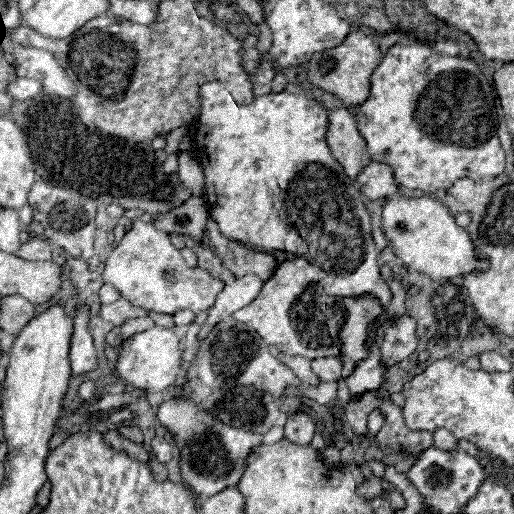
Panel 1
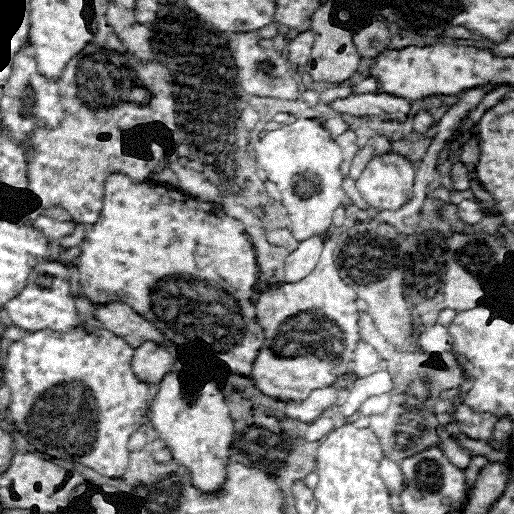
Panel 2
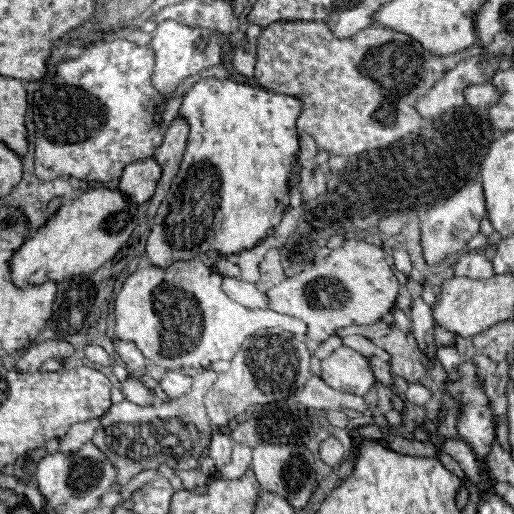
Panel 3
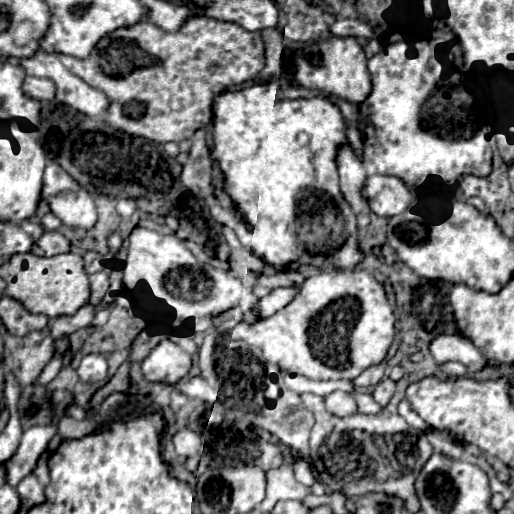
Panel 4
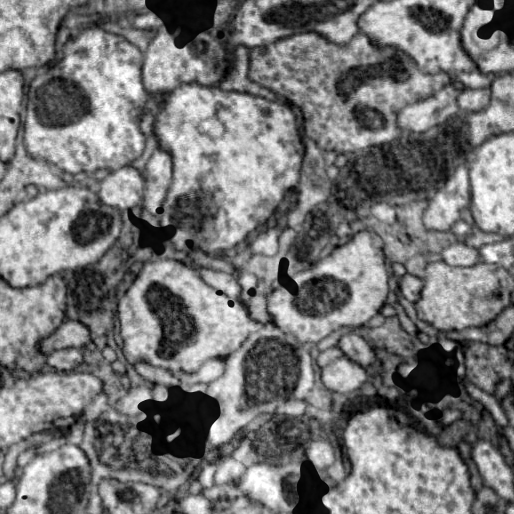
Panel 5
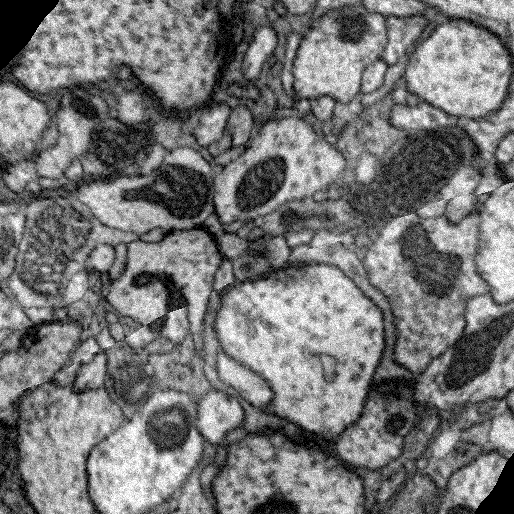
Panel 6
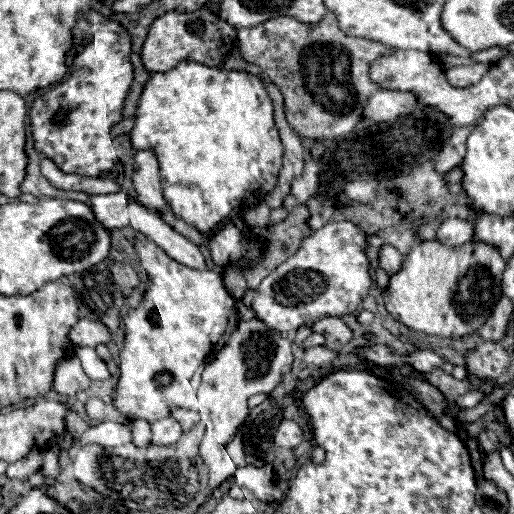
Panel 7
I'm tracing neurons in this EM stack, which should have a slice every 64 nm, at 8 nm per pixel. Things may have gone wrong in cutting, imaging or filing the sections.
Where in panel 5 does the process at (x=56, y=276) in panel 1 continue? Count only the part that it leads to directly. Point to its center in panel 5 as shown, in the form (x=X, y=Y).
(x=455, y=298)

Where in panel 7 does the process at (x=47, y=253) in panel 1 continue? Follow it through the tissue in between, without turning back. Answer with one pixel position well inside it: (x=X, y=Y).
(x=450, y=232)

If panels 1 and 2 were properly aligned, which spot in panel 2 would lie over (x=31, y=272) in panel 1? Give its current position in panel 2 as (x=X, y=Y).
(x=326, y=45)

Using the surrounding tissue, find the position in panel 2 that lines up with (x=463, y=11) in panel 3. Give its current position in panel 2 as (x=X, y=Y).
(x=62, y=8)

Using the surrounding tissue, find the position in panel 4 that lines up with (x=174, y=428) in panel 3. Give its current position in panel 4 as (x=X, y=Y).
(x=349, y=444)

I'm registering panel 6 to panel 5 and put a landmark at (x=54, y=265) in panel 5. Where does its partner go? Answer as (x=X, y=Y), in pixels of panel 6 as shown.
(x=128, y=434)

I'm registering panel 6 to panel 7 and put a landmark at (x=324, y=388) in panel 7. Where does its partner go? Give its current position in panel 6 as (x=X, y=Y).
(x=186, y=107)

